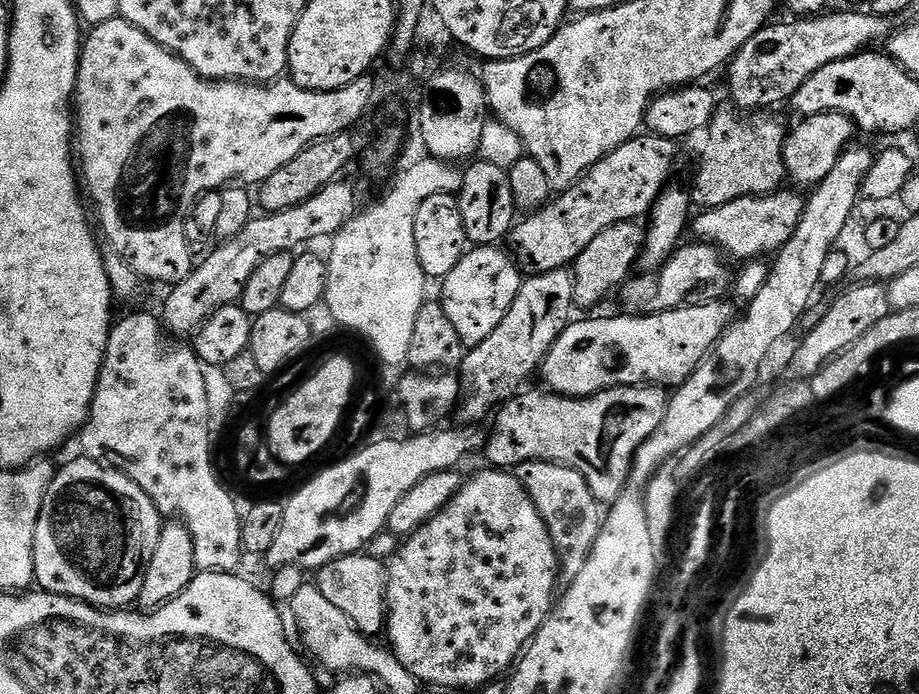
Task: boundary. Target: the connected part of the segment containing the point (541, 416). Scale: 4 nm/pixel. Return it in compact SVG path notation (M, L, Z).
M629 386L627 388L607 388L605 392L596 392L592 396L577 398L559 396L556 392L521 391L501 404L491 421L492 433L486 436L482 444L482 453L493 468L514 470L522 462L545 460L578 470L586 478L586 486L595 494L601 505L611 505L613 500L629 487L629 472L636 452L658 430L668 410L670 396L659 386Z

